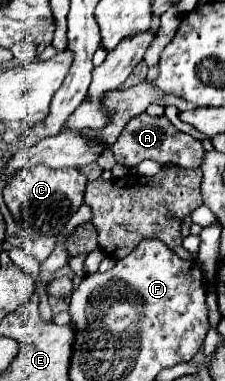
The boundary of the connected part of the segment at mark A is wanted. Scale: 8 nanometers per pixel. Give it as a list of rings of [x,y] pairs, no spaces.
[[[142,113],[140,117],[134,117],[124,131],[120,133],[118,141],[112,145],[112,153],[120,165],[132,167],[138,165],[144,159],[152,159],[160,165],[178,165],[178,167],[200,167],[204,149],[202,143],[186,133],[180,133],[174,129],[174,125],[162,115],[162,117],[152,117],[148,113]]]

